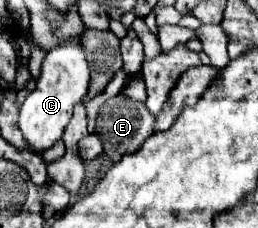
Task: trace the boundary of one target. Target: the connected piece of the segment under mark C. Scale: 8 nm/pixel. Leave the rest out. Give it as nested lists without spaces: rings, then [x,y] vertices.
[[[64,41],[62,45],[56,45],[50,53],[46,53],[36,89],[28,93],[24,105],[20,107],[18,127],[30,149],[34,149],[36,153],[44,153],[58,139],[62,139],[64,129],[72,119],[72,107],[78,101],[82,101],[84,95],[88,93],[88,81],[90,81],[90,69],[86,63],[82,41],[80,43]]]

